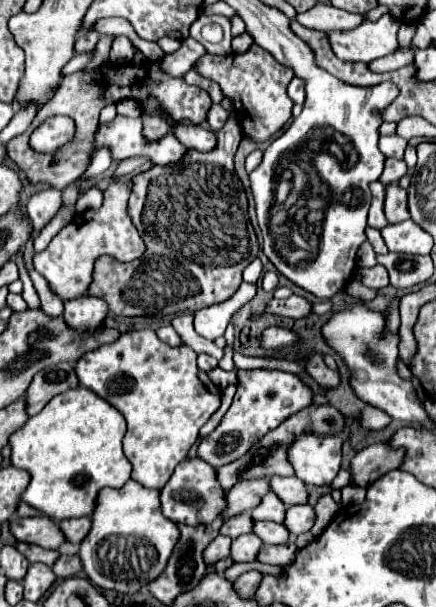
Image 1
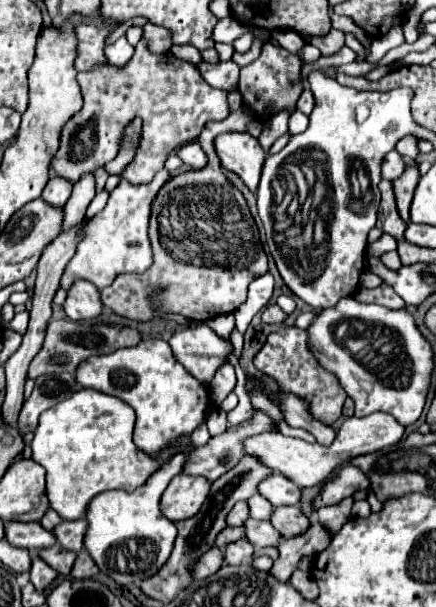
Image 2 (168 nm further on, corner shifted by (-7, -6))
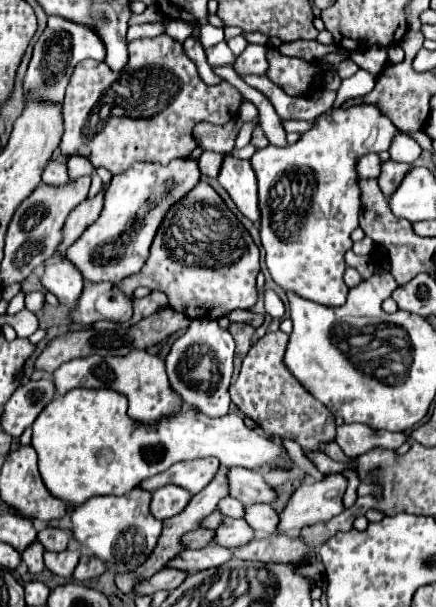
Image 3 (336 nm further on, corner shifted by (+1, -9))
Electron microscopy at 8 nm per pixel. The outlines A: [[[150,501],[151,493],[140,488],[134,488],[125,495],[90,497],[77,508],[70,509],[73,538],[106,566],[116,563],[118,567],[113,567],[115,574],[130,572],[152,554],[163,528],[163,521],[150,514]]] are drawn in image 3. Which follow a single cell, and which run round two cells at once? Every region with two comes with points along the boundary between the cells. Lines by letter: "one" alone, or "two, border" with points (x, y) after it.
A: one

